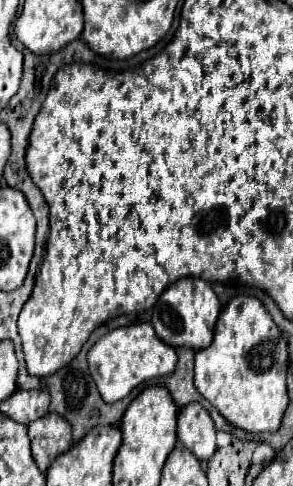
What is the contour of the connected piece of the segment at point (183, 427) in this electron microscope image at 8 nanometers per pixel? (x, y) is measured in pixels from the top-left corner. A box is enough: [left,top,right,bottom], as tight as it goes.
[178,403,216,461]

